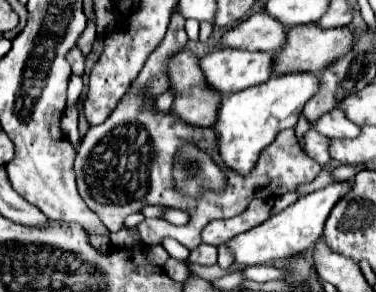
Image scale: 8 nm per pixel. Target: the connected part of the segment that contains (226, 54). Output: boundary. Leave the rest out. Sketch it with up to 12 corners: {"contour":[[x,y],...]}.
{"contour":[[222,48],[200,60],[208,84],[232,94],[274,74],[268,52]]}

